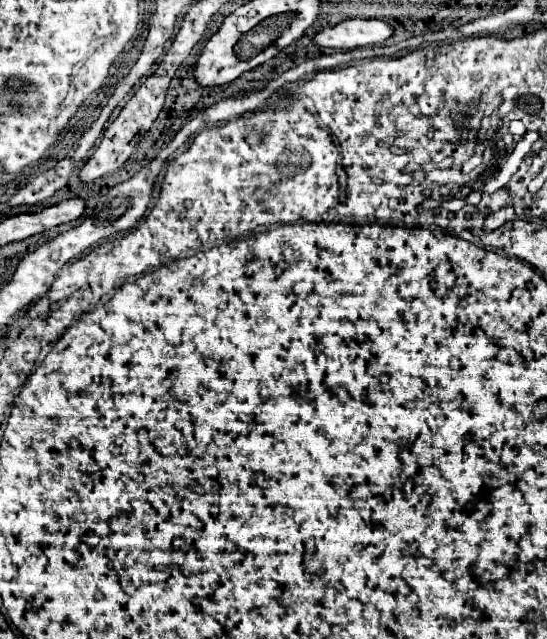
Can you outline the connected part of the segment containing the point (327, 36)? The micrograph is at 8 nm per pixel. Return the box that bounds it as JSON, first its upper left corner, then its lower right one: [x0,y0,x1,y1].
[313,20,393,50]

